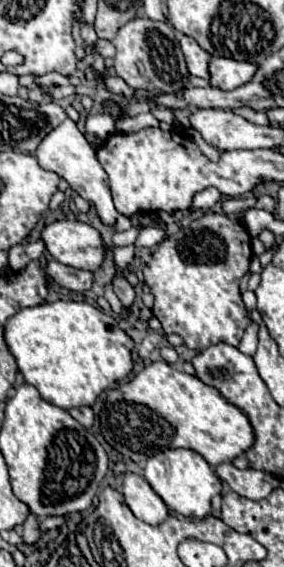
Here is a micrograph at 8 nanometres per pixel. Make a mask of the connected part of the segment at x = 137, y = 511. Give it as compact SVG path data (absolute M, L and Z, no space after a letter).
M126 473L122 487L124 487L122 489L124 499L138 519L142 519L150 525L160 525L168 517L168 507L152 491L152 487L146 483L146 479L142 475Z

